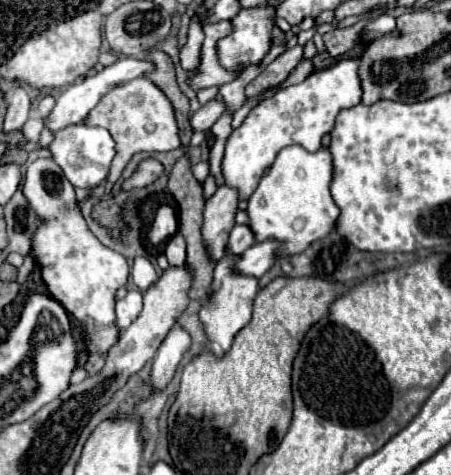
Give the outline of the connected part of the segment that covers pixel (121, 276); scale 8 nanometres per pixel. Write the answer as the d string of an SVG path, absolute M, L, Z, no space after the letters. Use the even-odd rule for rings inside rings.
M50 157L36 159L28 167L22 193L40 219L36 233L32 235L32 255L40 263L42 281L46 283L50 297L62 305L62 293L66 293L66 305L62 307L80 321L84 329L84 341L88 347L84 369L86 375L92 377L102 371L106 353L116 345L116 291L128 281L128 263L124 255L104 247L88 229L74 187Z

